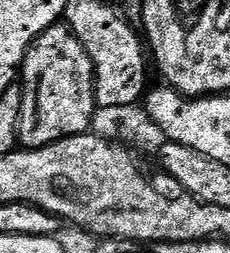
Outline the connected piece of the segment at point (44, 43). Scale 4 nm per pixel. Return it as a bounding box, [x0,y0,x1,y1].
[16,23,98,149]

